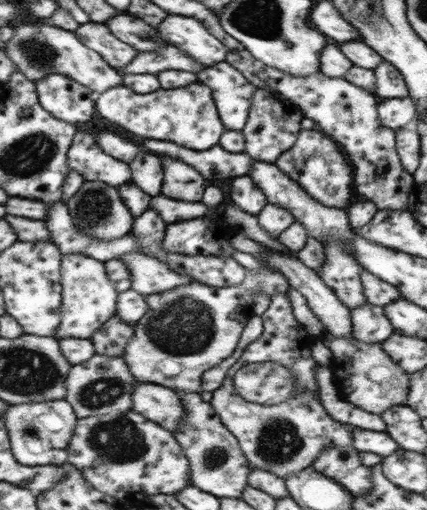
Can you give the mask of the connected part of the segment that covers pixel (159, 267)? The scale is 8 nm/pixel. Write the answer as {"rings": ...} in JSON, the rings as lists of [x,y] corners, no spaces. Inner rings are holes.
{"rings":[[[136,251],[123,254],[119,259],[127,264],[130,271],[130,289],[144,296],[166,292],[180,285],[198,281],[193,280],[191,276],[178,274],[157,258]]]}

